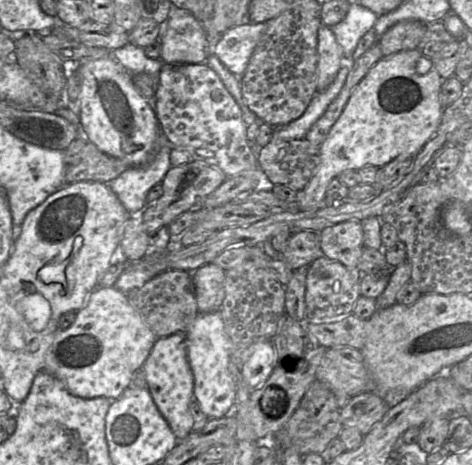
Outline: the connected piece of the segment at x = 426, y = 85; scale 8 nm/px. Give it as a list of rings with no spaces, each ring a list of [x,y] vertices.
[[[417,48],[412,50],[404,50],[397,53],[394,53],[387,57],[382,57],[367,73],[366,75],[360,80],[360,82],[353,88],[351,95],[345,105],[345,107],[342,110],[341,115],[339,116],[336,123],[332,126],[327,138],[324,140],[324,142],[320,146],[320,162],[317,167],[317,170],[310,180],[309,184],[301,191],[298,191],[297,198],[295,203],[298,205],[300,210],[302,211],[308,211],[308,210],[316,210],[317,208],[320,208],[324,205],[326,200],[326,192],[327,188],[330,184],[330,182],[337,178],[343,171],[346,170],[355,170],[358,171],[365,167],[377,167],[382,168],[389,162],[393,161],[397,157],[415,157],[419,151],[424,147],[426,142],[433,136],[435,133],[444,108],[442,107],[440,103],[440,89],[442,82],[445,79],[440,76],[438,73],[433,61],[426,55],[423,54],[423,52]]]

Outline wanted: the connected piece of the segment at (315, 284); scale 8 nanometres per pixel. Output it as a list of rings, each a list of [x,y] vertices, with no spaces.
[[[321,255],[308,266],[306,278],[306,320],[312,323],[331,322],[352,313],[360,295],[362,274],[357,268],[349,268],[342,263]]]

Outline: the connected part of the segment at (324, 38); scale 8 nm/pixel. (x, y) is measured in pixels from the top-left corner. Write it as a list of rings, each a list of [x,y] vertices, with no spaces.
[[[322,23],[318,30],[317,92],[333,83],[344,62],[343,49],[331,27]]]

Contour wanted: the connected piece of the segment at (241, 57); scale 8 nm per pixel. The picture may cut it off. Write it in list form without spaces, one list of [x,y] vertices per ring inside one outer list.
[[[244,23],[230,28],[213,49],[213,53],[236,76],[245,73],[250,57],[266,31],[266,23]]]

